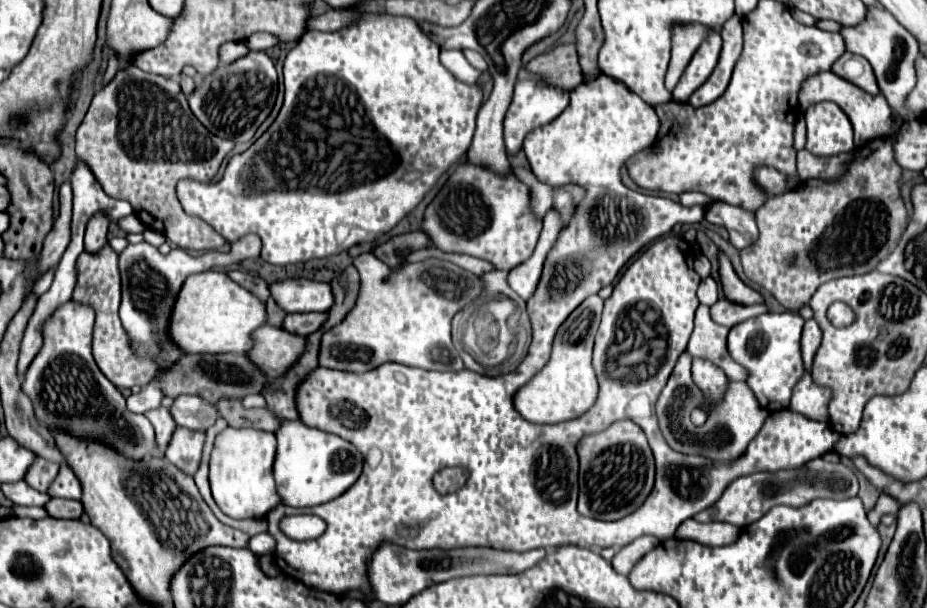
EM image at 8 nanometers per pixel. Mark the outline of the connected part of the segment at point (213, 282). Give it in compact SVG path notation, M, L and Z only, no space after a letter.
M209 270L191 274L183 282L177 302L171 310L167 332L185 354L247 354L251 346L251 332L265 324L265 320L265 304L259 298L255 298L251 292L245 292L225 272Z

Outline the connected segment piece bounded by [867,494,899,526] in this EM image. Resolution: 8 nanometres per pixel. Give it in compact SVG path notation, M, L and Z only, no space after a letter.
M881 494L881 498L879 498L877 506L867 514L867 518L869 518L869 522L871 522L873 526L877 526L885 514L895 514L897 510L899 510L899 504L897 504L891 496Z

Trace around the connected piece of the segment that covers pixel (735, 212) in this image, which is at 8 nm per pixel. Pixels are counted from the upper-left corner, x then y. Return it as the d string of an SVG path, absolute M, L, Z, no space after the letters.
M685 192L679 196L683 206L705 206L705 220L711 224L717 224L727 228L729 232L729 242L737 248L743 250L743 246L749 246L757 240L757 224L755 224L755 214L747 210L739 210L737 206L727 206L721 200L713 200L705 194L697 192Z

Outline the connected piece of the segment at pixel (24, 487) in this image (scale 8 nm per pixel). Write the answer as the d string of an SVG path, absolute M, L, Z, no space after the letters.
M17 482L17 484L1 484L1 492L19 506L45 506L45 502L49 500L47 494L33 490L29 484L25 482Z

